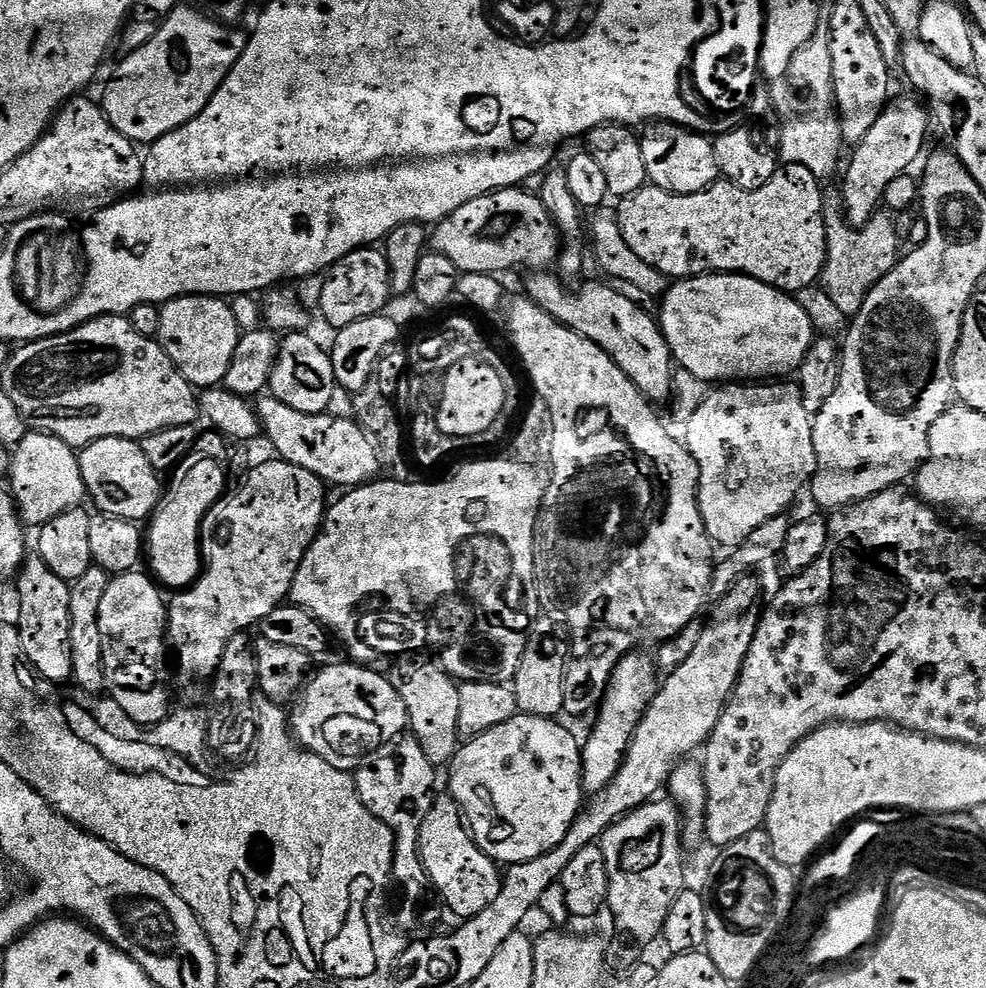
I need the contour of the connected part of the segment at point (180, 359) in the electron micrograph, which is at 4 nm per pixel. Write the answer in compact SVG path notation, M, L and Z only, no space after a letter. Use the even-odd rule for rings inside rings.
M179 296L160 309L158 342L177 370L197 390L223 385L241 335L231 303L219 296Z

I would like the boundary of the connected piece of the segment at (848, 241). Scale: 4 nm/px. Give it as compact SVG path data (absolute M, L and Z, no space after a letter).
M825 203L824 206L824 225L828 233L826 234L826 246L828 253L826 254L826 262L824 263L824 274L822 277L822 287L824 292L829 296L831 302L842 310L847 318L856 316L860 312L860 308L864 304L864 299L870 294L870 290L875 286L881 278L888 273L888 269L897 263L898 255L896 251L900 248L900 240L902 244L902 236L896 233L896 224L890 217L885 214L877 214L873 216L872 221L865 228L855 229L851 224L847 223L842 215L842 208L839 203Z

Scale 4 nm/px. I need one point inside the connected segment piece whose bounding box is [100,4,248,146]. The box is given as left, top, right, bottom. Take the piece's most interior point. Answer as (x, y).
(167, 82)

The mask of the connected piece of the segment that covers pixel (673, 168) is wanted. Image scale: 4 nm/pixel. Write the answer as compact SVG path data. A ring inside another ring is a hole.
M652 122L643 132L640 145L651 187L661 188L674 196L685 196L698 194L721 179L718 158L714 158L714 143L699 136L699 131L681 128L678 124Z

